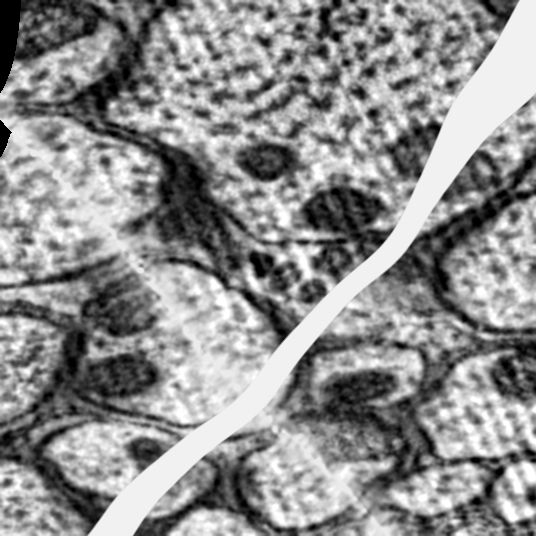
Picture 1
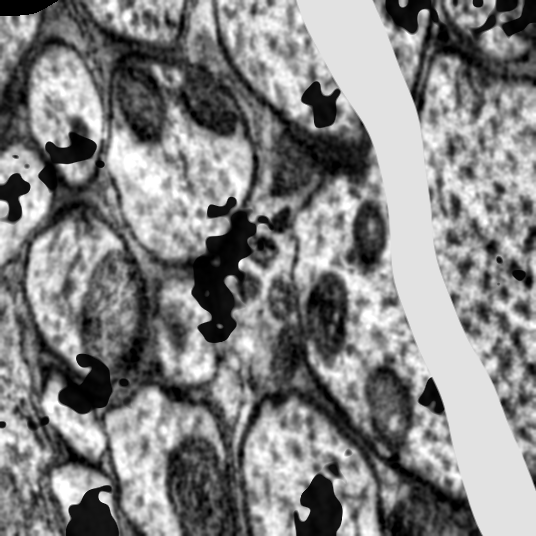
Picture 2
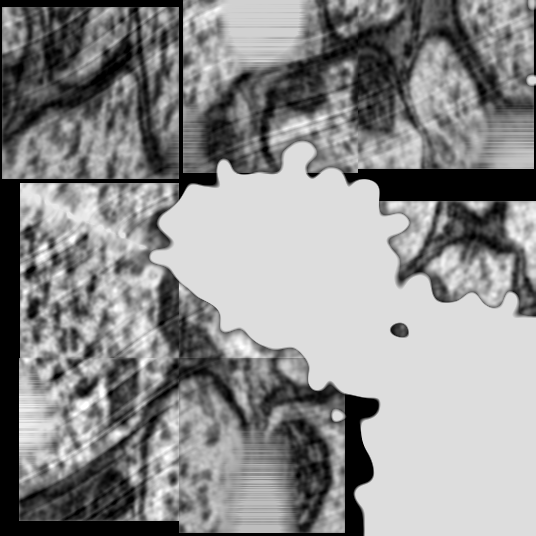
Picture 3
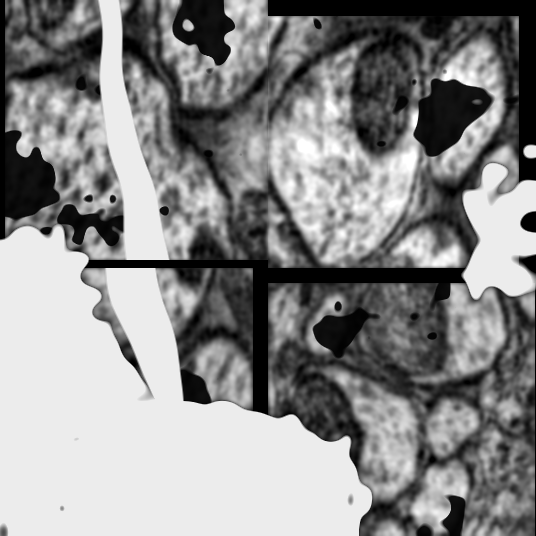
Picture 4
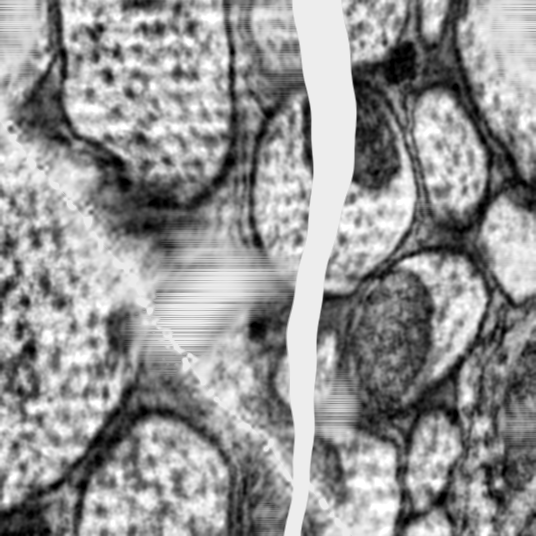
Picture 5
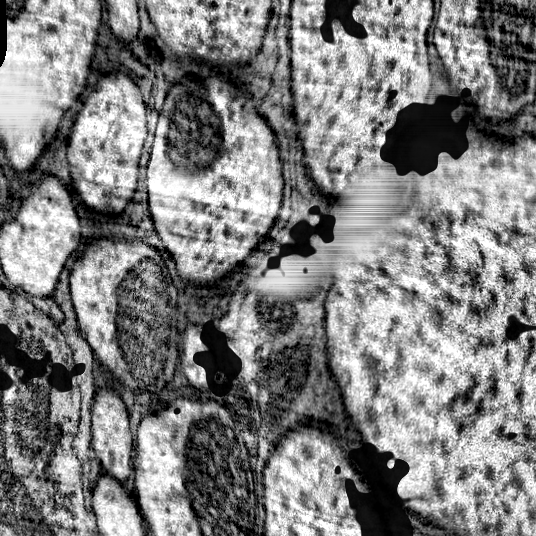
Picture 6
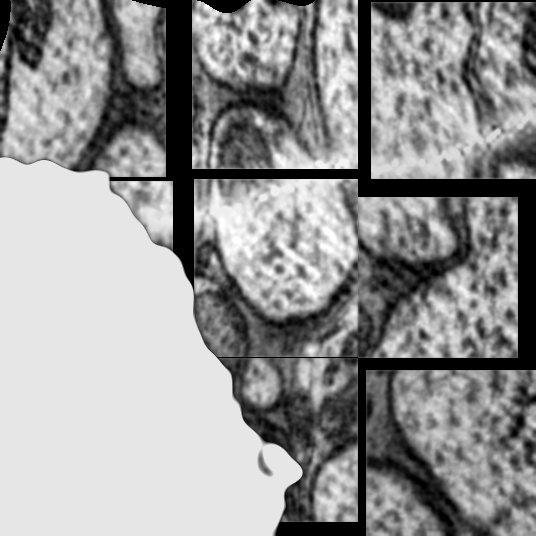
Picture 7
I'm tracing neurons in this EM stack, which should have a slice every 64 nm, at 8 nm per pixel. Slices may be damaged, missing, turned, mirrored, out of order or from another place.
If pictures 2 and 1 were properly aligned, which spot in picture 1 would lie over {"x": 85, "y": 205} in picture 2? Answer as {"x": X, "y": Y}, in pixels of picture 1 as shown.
{"x": 243, "y": 475}

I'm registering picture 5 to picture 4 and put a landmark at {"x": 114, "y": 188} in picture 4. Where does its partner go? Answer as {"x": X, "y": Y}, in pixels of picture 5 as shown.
{"x": 42, "y": 235}

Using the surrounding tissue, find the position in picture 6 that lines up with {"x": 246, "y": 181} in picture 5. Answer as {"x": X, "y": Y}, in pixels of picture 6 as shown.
{"x": 292, "y": 167}

